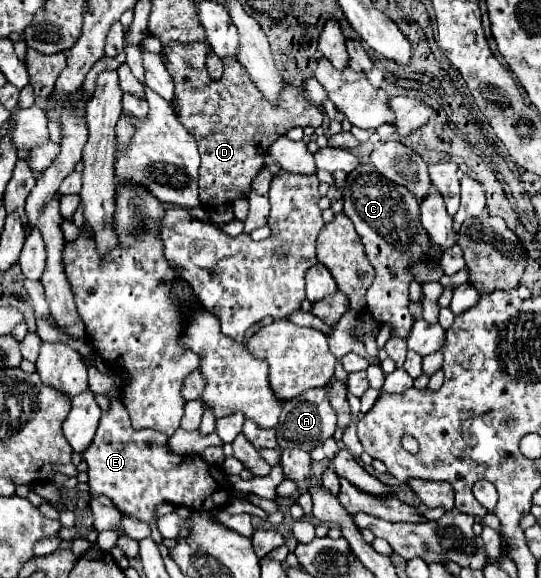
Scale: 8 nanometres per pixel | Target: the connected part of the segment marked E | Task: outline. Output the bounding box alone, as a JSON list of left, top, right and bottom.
[83,397,229,523]

